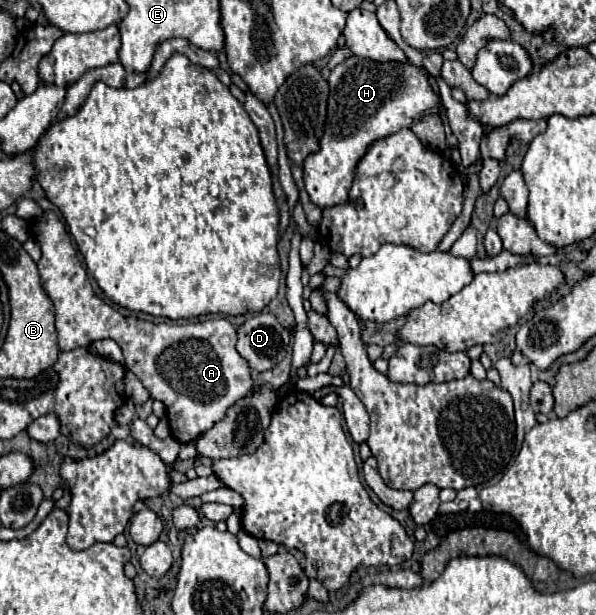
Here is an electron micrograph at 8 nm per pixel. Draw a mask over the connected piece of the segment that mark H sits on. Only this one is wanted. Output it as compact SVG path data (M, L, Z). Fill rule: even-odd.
M350 56L332 70L328 84L328 120L320 142L320 152L310 154L302 168L310 200L320 208L346 202L356 176L356 166L372 142L404 128L412 128L426 114L426 110L434 110L442 118L446 114L428 82L426 70L410 62L378 64L366 58Z

